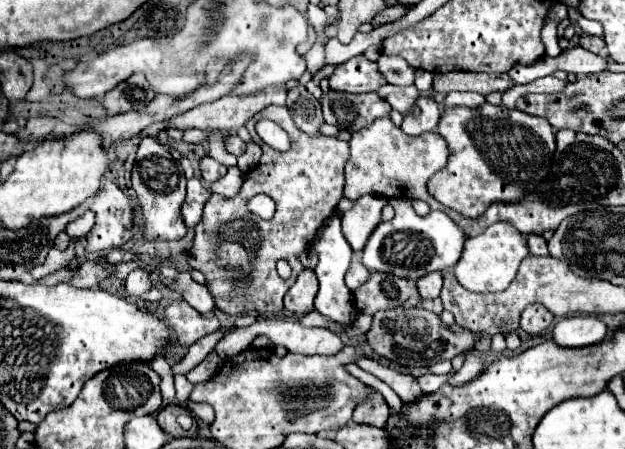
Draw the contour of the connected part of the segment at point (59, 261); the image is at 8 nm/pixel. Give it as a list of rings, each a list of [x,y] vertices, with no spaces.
[[[74,239],[70,241],[70,247],[68,247],[66,251],[60,251],[60,249],[56,249],[56,247],[52,247],[50,253],[48,253],[48,259],[46,259],[42,265],[34,267],[34,269],[30,271],[30,275],[32,275],[34,279],[40,279],[40,277],[44,277],[44,275],[48,275],[48,273],[52,273],[52,271],[56,271],[56,269],[60,269],[60,267],[66,267],[72,259],[74,259]]]

